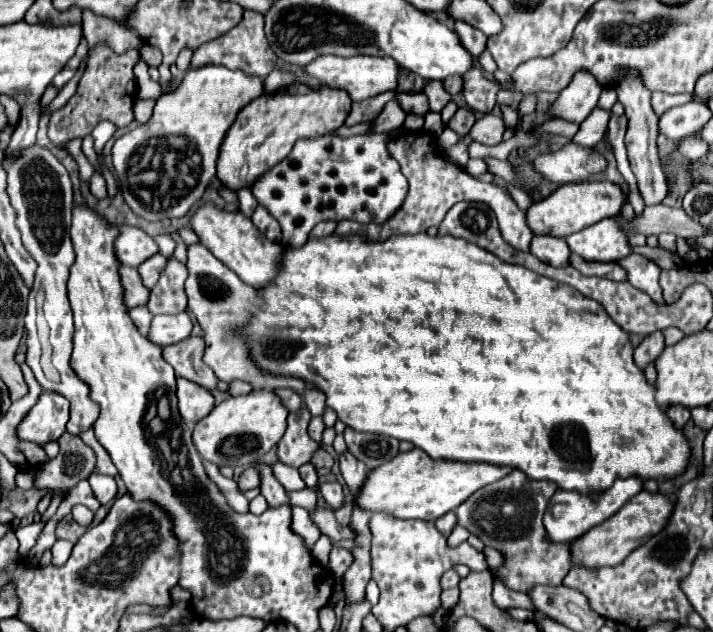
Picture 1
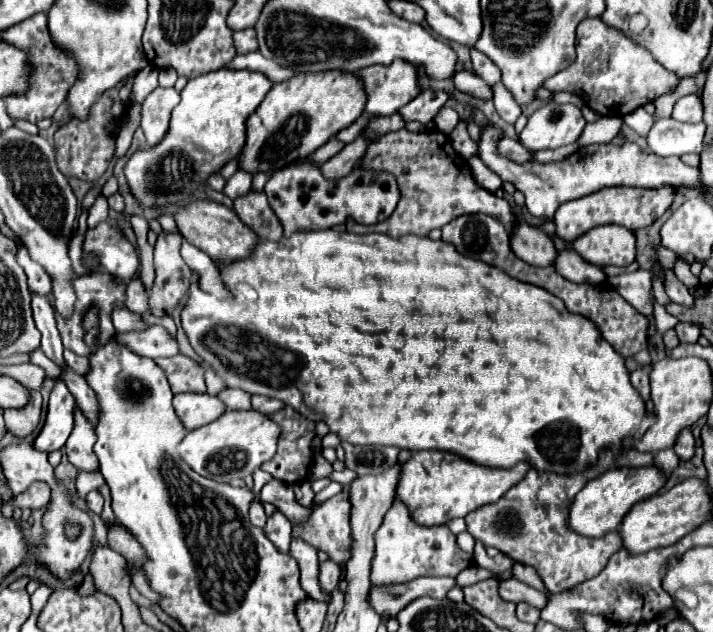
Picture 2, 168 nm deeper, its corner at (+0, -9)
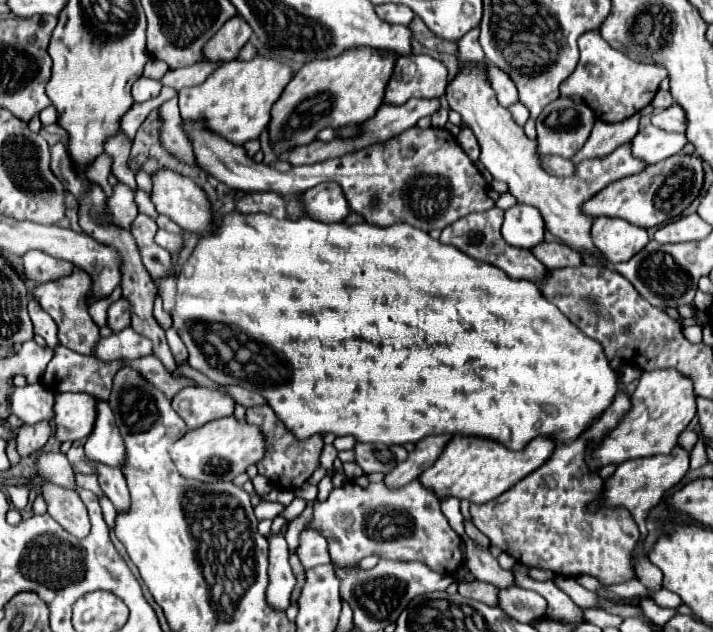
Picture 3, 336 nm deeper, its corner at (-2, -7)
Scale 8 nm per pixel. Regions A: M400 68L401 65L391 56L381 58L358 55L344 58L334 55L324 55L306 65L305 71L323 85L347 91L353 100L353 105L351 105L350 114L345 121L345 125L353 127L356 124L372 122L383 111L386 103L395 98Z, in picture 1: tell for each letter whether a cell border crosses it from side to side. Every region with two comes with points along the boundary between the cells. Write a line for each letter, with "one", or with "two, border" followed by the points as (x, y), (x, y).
A: two, border (394, 92), (387, 91), (353, 102)

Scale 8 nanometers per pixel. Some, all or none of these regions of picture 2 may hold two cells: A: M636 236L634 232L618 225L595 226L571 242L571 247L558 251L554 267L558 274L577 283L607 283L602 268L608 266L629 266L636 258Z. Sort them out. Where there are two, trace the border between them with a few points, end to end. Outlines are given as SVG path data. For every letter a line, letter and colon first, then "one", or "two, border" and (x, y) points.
A: two, border (571, 246), (588, 262), (601, 268)

